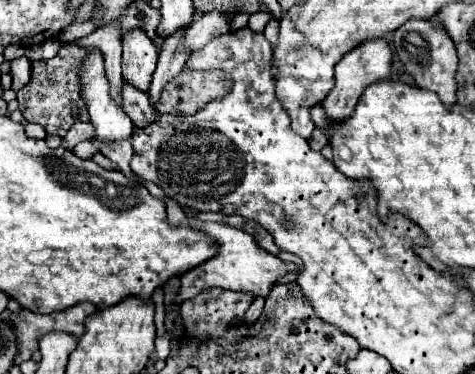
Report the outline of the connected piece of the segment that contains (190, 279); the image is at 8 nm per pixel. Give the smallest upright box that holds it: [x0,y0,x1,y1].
[177,218,297,304]

